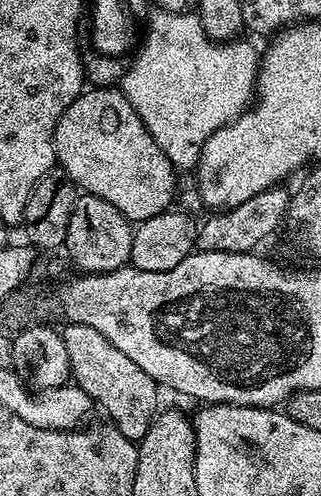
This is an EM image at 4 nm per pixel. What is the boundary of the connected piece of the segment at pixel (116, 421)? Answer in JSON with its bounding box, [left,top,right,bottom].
[60,324,160,442]

